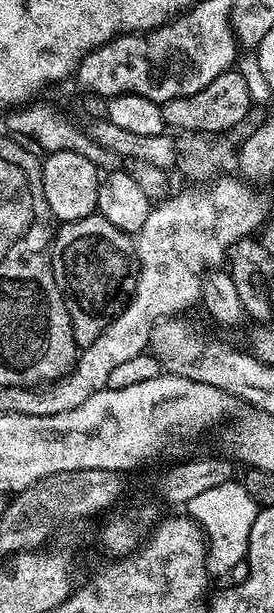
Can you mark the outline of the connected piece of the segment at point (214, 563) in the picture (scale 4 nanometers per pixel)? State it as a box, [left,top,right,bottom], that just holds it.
[186,479,258,574]

